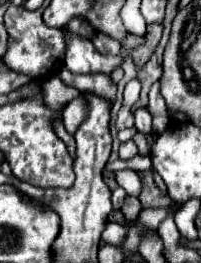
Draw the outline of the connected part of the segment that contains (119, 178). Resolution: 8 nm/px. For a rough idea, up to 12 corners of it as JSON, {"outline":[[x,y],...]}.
{"outline":[[133,170],[114,172],[115,180],[127,193],[138,197],[141,181]]}

